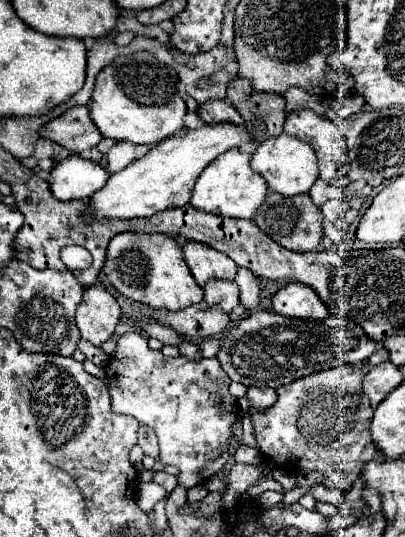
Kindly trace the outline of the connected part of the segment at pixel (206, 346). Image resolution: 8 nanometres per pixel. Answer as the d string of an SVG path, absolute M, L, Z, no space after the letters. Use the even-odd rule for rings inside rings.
M203 340L199 344L199 354L203 358L213 358L217 354L217 348L219 348L219 340Z

